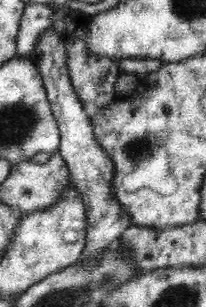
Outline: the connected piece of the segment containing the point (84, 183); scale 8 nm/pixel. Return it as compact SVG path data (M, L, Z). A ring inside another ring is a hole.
M52 27L42 31L38 35L38 41L34 45L32 55L35 64L40 70L43 84L47 89L51 110L58 121L61 132L61 144L59 154L68 166L71 183L82 194L87 209L87 238L83 251L83 259L92 261L98 257L106 247L115 245L120 236L128 229L131 223L131 215L121 209L121 203L117 201L113 191L113 161L96 141L91 117L84 112L84 104L74 89L69 69L67 66L67 53L65 39ZM118 215L124 215L118 218Z

